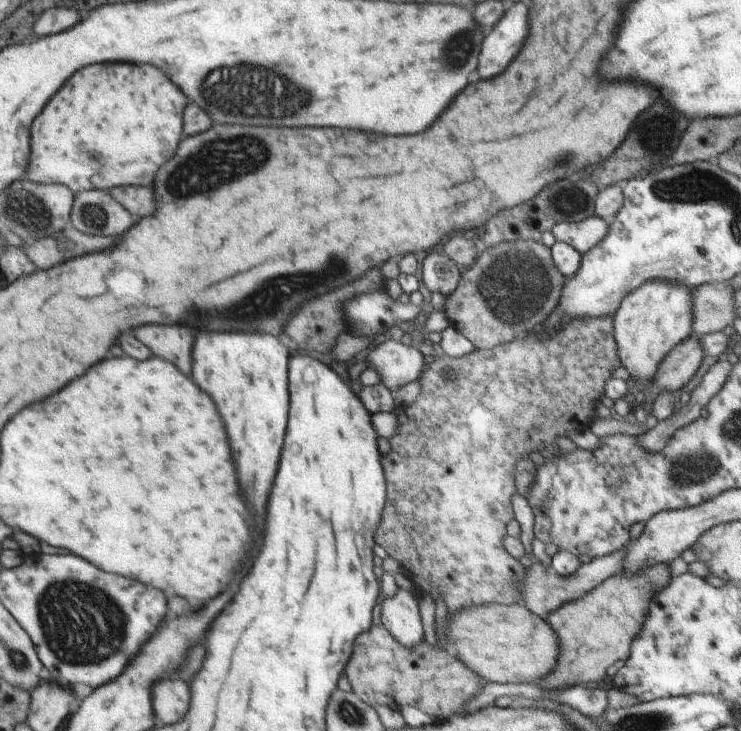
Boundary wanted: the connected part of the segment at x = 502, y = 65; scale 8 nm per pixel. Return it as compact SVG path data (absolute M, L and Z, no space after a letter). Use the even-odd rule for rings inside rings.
M516 2L504 16L483 36L480 46L480 78L494 78L506 70L506 66L524 48L530 26L528 26L528 6Z

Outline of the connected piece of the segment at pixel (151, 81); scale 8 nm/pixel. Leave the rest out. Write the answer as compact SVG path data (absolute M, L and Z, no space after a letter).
M152 65L88 66L56 94L52 106L36 120L34 158L28 178L46 184L62 182L76 194L130 184L152 186L156 170L179 153L187 138L184 118L188 105L184 89Z

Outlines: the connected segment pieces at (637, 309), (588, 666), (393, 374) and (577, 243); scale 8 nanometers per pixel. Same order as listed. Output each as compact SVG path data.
M656 279L639 286L639 289L636 289L620 304L619 309L613 314L613 339L620 366L628 372L629 379L626 382L634 380L634 383L638 382L640 386L652 386L664 357L679 342L692 336L694 333L694 294L694 287L686 287L679 281Z
M667 564L640 570L630 579L627 575L608 577L579 599L563 604L547 615L544 620L554 628L560 638L562 656L558 665L536 684L541 684L546 691L596 684L606 678L606 670L614 662L626 661L631 656L635 634L639 633L646 622L647 610L655 600L655 594L660 589L667 588L674 580Z
M393 339L372 348L367 356L368 366L378 373L382 370L382 384L394 394L412 381L418 381L429 364L418 349Z
M593 216L581 222L558 223L551 232L556 242L569 244L586 255L610 233L610 224L602 216Z

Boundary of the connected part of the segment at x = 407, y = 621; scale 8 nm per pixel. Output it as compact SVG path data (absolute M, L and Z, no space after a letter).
M401 581L397 592L381 602L381 623L392 633L392 636L411 649L424 640L422 618L416 598L404 588Z

